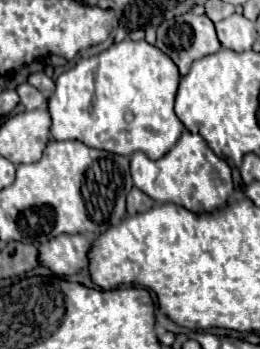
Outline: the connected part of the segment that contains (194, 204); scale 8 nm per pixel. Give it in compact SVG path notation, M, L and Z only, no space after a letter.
M185 130L179 142L175 144L175 148L159 160L151 160L143 152L135 152L131 156L131 176L135 186L153 200L157 202L171 200L175 204L183 204L189 210L197 210L197 212L223 208L227 204L229 194L233 192L229 164L217 158L199 134L191 134L189 130Z

